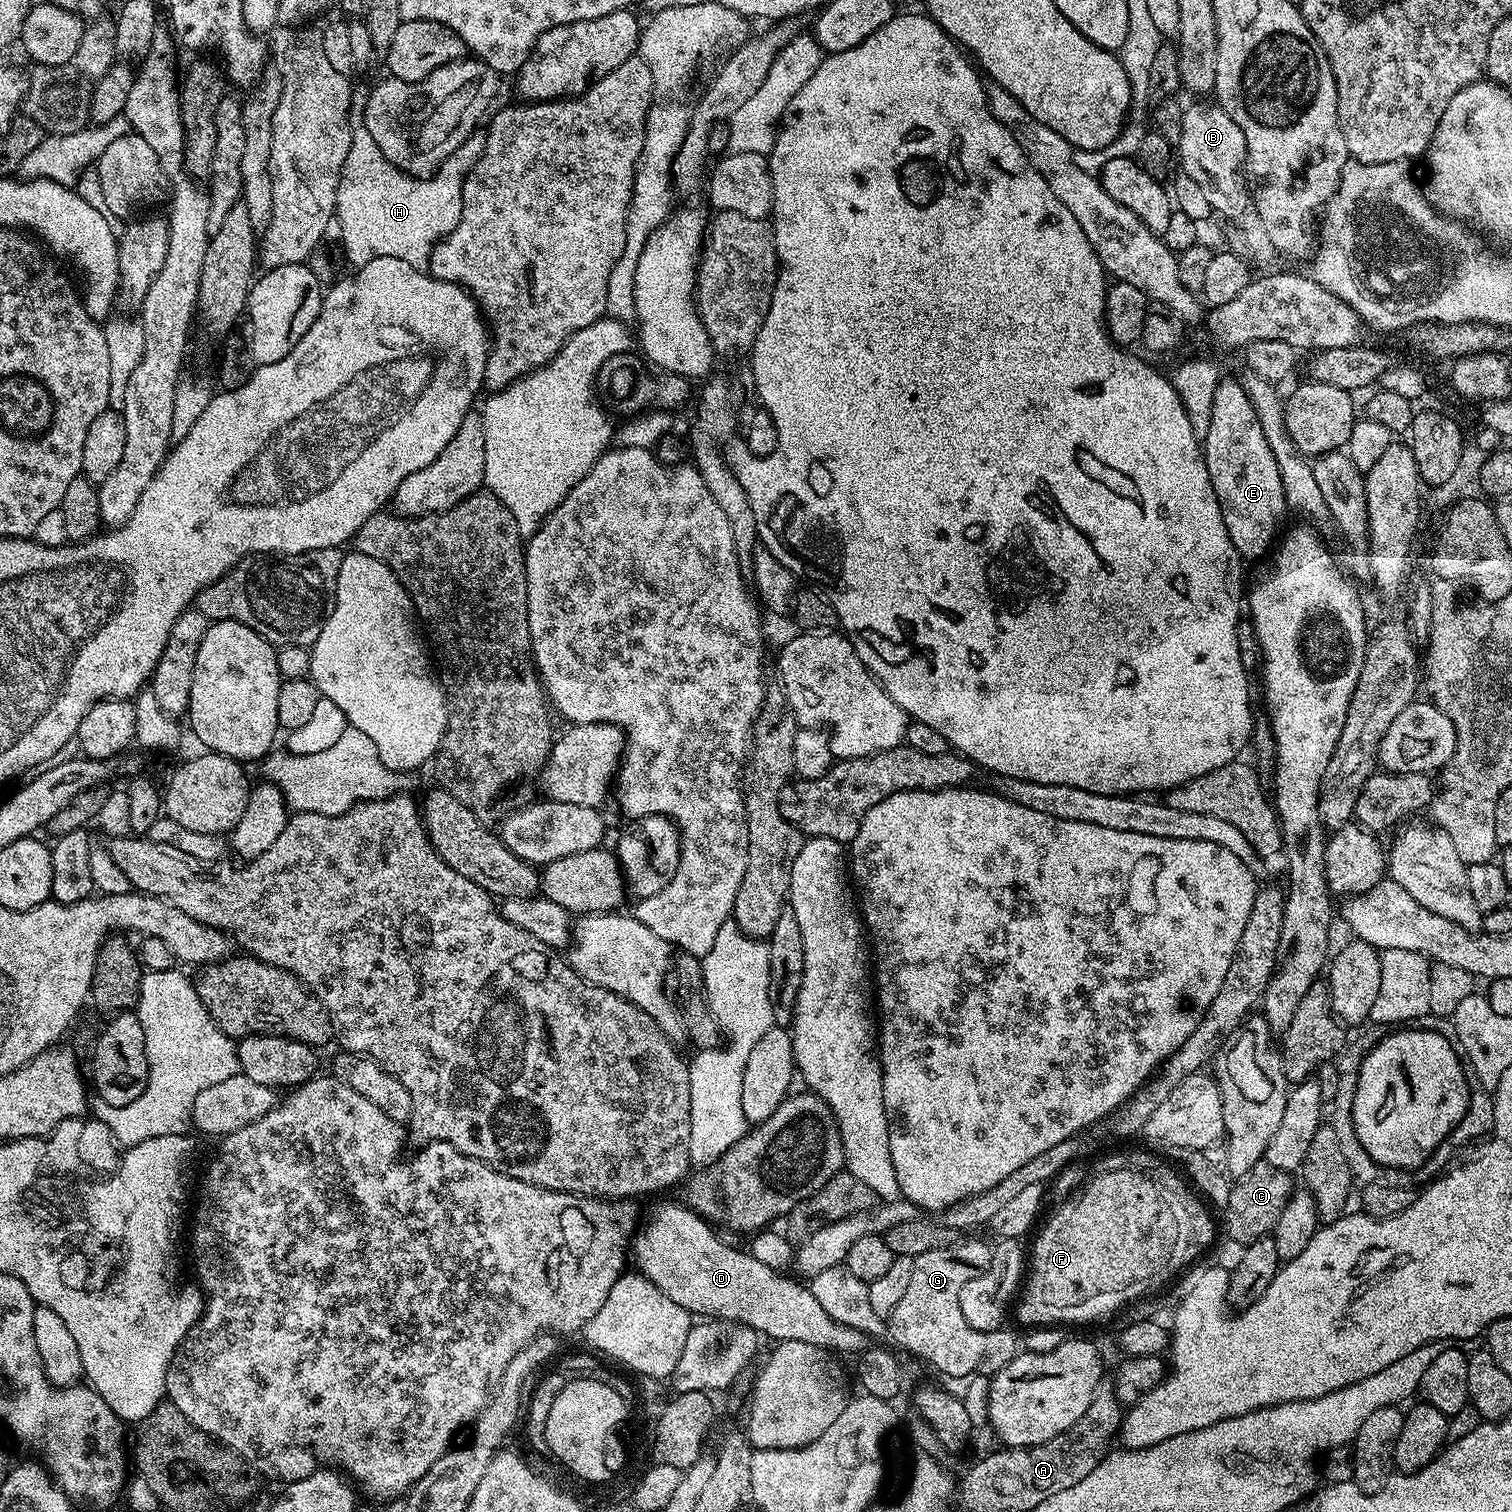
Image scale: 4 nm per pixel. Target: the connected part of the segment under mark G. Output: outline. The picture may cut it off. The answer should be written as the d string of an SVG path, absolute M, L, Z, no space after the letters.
M964 1240L954 1242L938 1250L926 1250L926 1254L914 1259L914 1271L906 1295L894 1306L892 1315L887 1317L886 1332L898 1347L920 1360L925 1360L932 1368L937 1368L944 1376L972 1376L977 1372L980 1376L991 1378L1002 1366L1006 1366L1018 1354L1016 1336L1012 1332L997 1330L995 1332L979 1332L962 1318L962 1306L958 1306L958 1298L962 1294L962 1286L978 1278L990 1266L992 1248L980 1240Z

